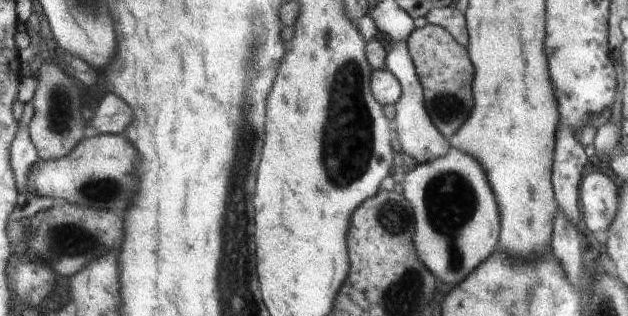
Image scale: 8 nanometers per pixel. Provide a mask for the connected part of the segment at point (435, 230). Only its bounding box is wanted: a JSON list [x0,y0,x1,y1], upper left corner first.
[403,148,500,284]

